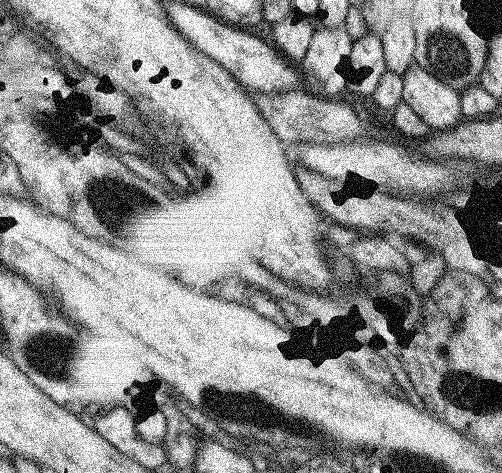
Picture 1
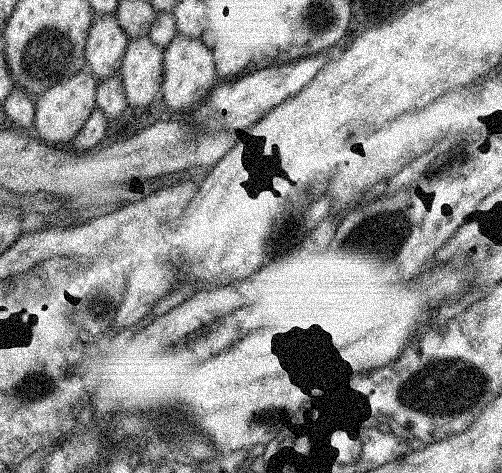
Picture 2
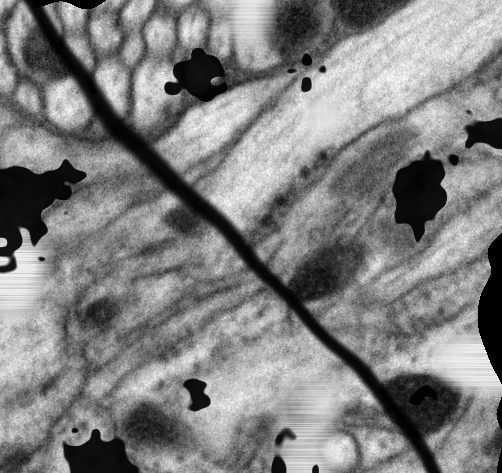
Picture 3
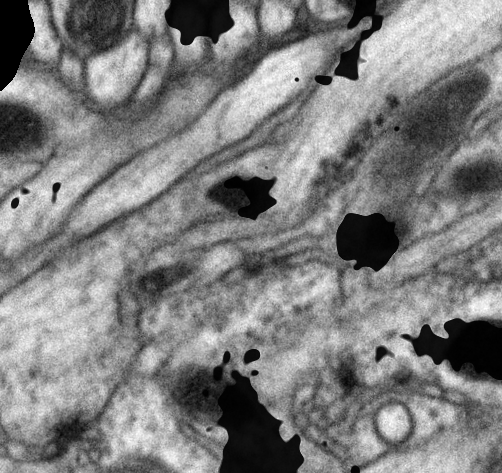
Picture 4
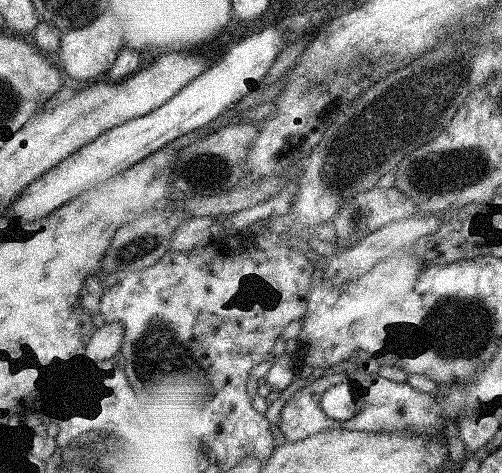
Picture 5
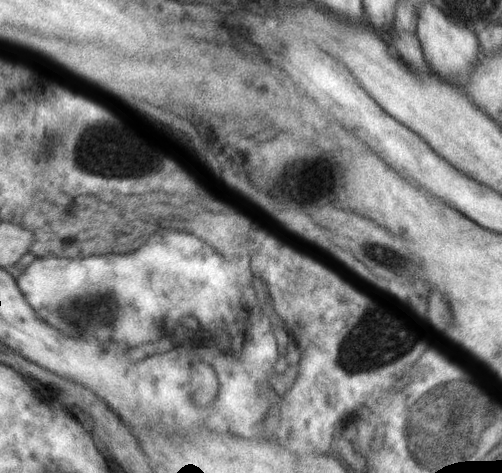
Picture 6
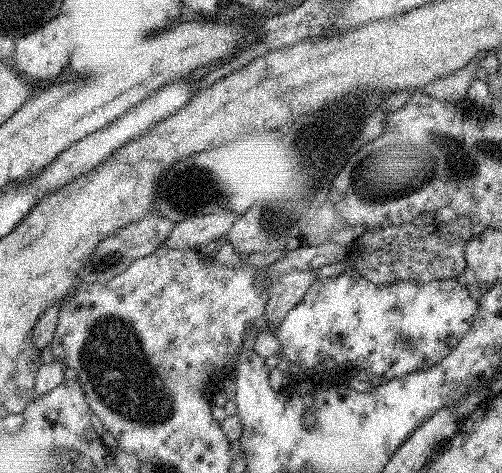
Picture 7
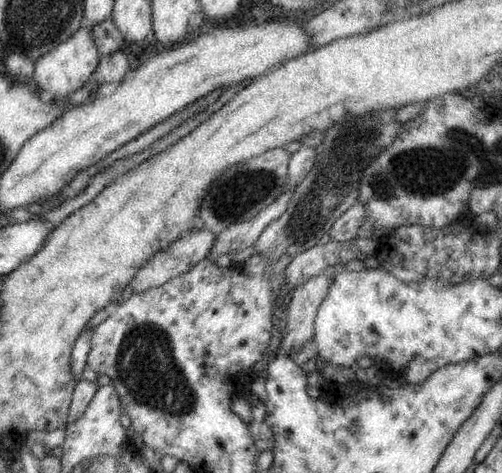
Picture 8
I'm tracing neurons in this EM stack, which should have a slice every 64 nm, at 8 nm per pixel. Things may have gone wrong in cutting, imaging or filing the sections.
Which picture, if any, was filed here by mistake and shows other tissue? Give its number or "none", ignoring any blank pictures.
none

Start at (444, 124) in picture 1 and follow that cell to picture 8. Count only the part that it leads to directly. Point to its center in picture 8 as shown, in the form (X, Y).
(67, 67)

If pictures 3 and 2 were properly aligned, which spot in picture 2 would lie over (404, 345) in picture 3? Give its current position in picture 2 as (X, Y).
(436, 325)

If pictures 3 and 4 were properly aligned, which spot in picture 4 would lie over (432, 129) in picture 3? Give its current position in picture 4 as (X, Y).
(501, 78)

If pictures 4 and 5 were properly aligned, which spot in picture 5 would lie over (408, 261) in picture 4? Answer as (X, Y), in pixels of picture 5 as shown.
(375, 246)

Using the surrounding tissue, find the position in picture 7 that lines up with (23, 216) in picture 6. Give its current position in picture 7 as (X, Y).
(481, 225)

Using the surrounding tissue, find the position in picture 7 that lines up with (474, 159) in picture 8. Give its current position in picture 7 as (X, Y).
(439, 160)

